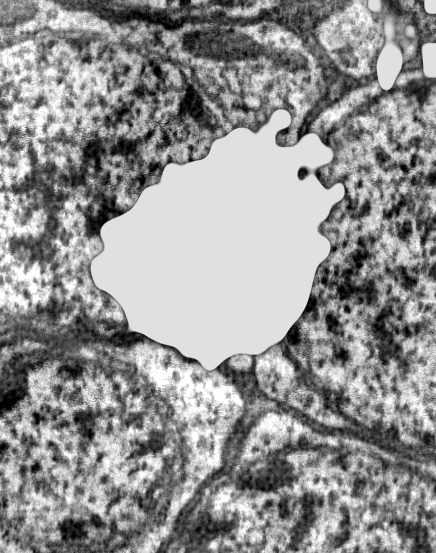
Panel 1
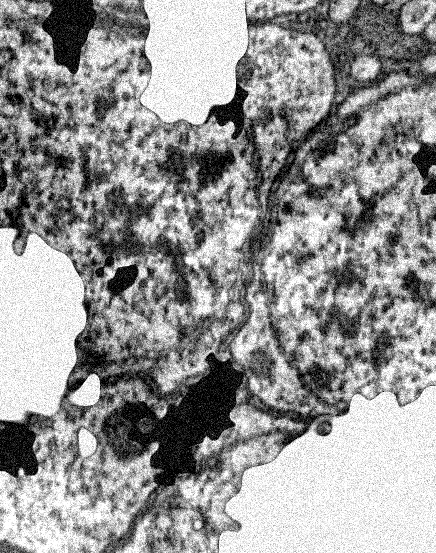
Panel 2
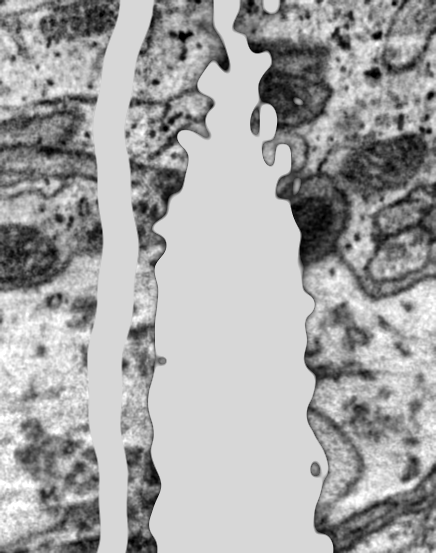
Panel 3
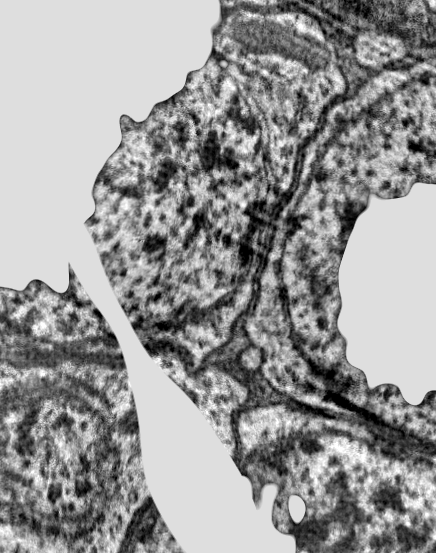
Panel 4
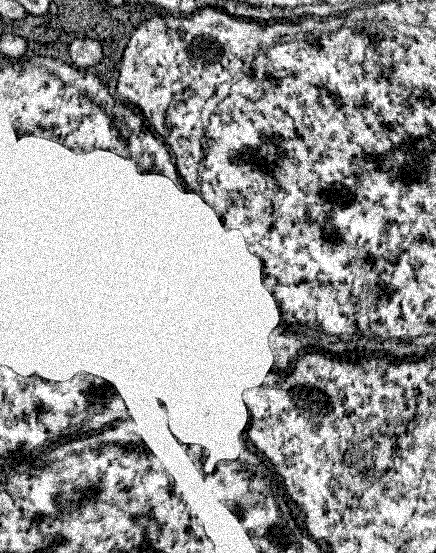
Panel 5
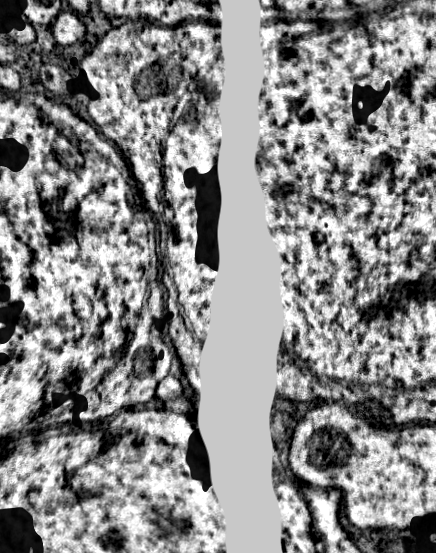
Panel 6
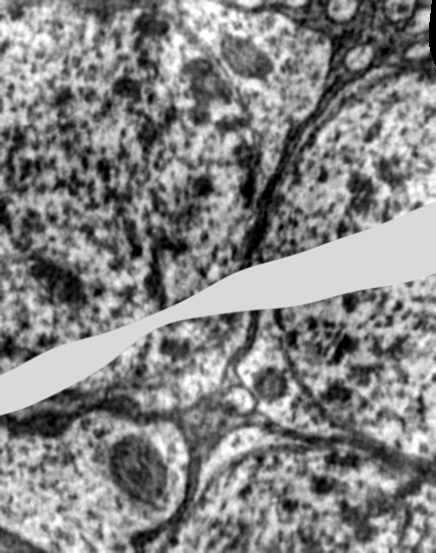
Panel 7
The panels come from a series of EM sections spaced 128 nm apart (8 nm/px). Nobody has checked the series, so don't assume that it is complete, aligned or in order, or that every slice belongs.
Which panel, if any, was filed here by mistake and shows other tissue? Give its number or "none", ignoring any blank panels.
3

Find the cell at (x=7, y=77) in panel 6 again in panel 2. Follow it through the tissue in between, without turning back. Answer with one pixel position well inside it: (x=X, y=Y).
(x=435, y=63)

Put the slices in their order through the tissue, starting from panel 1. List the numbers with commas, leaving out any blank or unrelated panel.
1, 4, 5, 2, 7, 6

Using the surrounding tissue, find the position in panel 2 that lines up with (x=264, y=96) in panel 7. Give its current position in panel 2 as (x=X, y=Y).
(x=268, y=109)

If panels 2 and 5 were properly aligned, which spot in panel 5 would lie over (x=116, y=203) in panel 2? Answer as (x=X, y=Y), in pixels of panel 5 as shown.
(x=342, y=188)

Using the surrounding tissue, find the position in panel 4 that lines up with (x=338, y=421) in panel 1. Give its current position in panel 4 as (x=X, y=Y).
(x=352, y=415)

